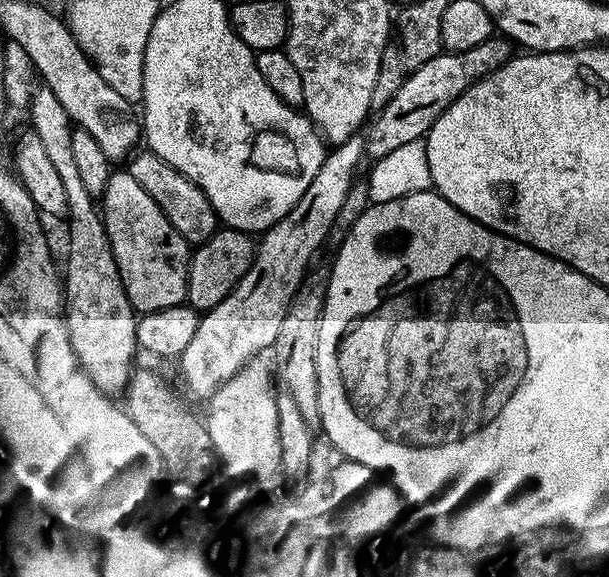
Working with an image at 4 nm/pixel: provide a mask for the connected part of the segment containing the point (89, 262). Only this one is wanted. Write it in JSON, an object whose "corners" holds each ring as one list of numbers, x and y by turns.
{"corners":[[41,84,35,90,30,104,31,111,31,132,38,135,46,151,46,159,50,159,50,163,57,168,62,185,66,187,68,262,62,265,62,289,66,294,66,320,70,341,84,373,90,375,90,379,102,392,120,395,127,390,134,368,132,360,135,359,136,353,138,354,138,314,132,308,120,281,120,272,97,198,92,197,90,191,86,191,74,154,70,152,73,121,66,115,62,103,58,103,58,95,54,95,52,88,46,84]]}

